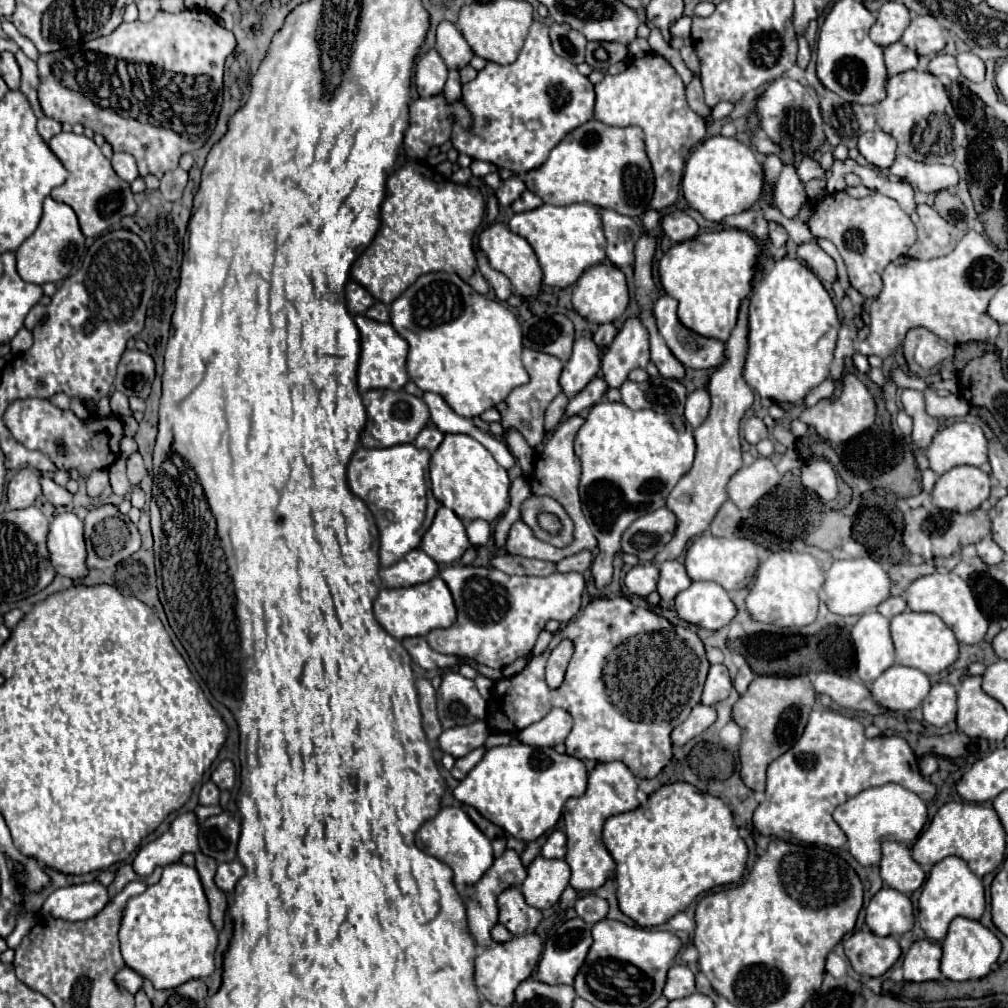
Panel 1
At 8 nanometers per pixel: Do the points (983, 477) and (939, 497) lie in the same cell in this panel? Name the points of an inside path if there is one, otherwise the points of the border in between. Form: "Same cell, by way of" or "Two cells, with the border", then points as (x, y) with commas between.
Same cell, by way of (959, 486)

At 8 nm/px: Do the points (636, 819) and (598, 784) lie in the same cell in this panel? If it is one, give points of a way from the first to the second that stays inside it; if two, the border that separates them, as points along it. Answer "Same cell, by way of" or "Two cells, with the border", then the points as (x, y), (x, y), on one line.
Two cells, with the border (614, 876), (616, 873), (615, 860), (609, 854), (602, 839), (605, 822), (611, 816), (615, 816), (615, 814), (635, 810), (642, 803)

